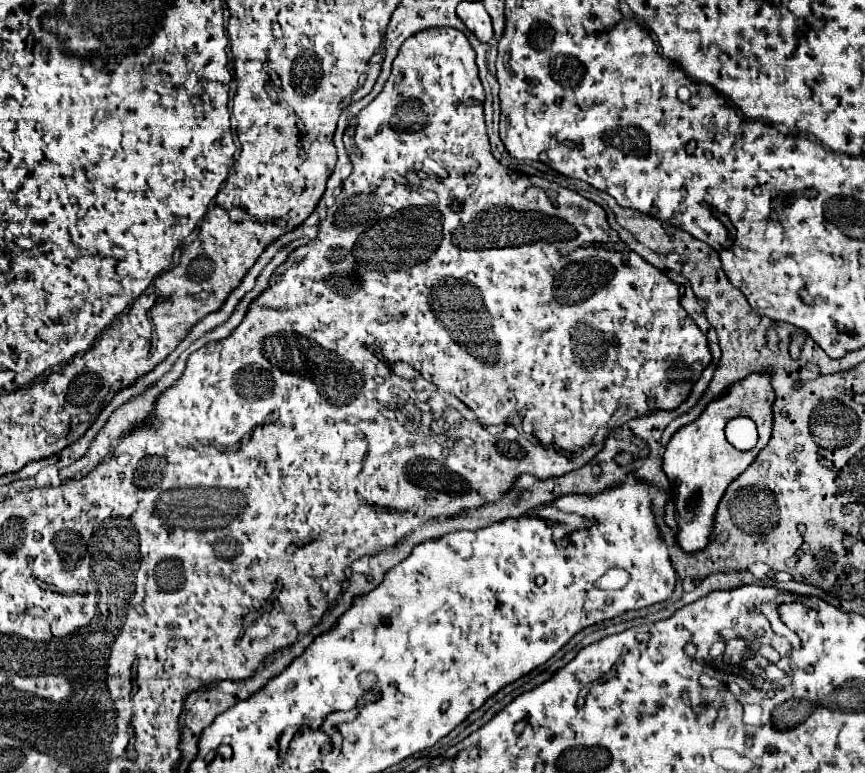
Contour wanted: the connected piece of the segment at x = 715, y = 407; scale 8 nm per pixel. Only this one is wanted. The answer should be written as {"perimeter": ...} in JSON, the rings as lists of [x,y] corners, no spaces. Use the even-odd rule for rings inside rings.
{"perimeter":[[[753,372],[747,378],[731,384],[717,400],[711,400],[707,404],[707,408],[703,410],[703,414],[697,420],[693,420],[691,424],[679,428],[673,434],[673,438],[669,440],[667,448],[665,448],[665,454],[663,454],[663,470],[665,470],[667,478],[673,480],[673,486],[677,490],[677,494],[673,496],[673,504],[665,512],[665,522],[675,530],[675,534],[679,538],[679,544],[685,548],[685,552],[695,552],[695,550],[705,548],[705,544],[709,542],[709,532],[713,528],[711,526],[713,524],[713,514],[717,510],[719,500],[725,494],[725,488],[755,462],[757,450],[763,450],[769,444],[771,428],[773,428],[773,402],[775,402],[775,394],[771,390],[771,380],[769,378],[771,378],[769,372]],[[739,414],[747,414],[757,424],[759,444],[757,444],[757,450],[753,450],[753,452],[737,452],[737,448],[731,448],[725,442],[725,434],[723,434],[725,422],[731,420],[733,416],[739,416]]]}

